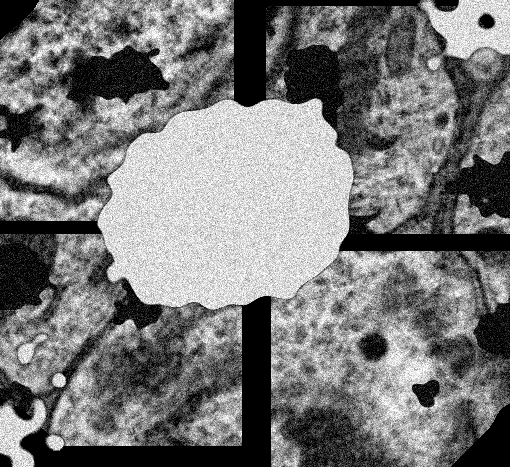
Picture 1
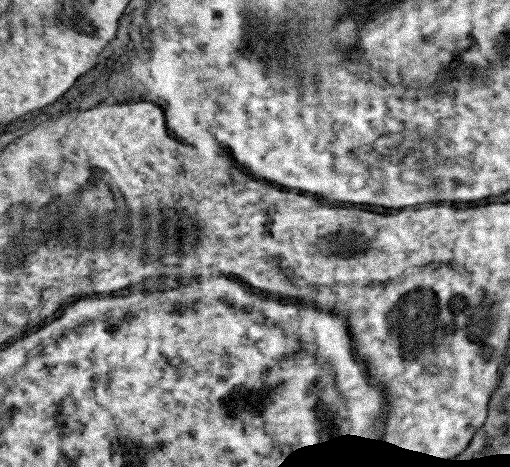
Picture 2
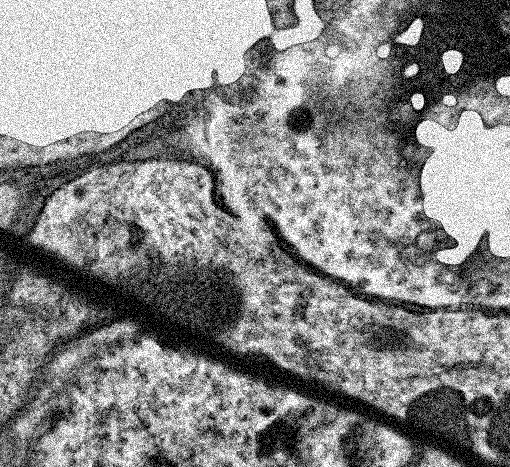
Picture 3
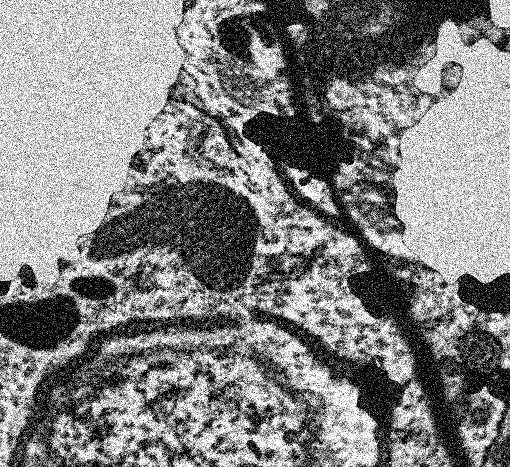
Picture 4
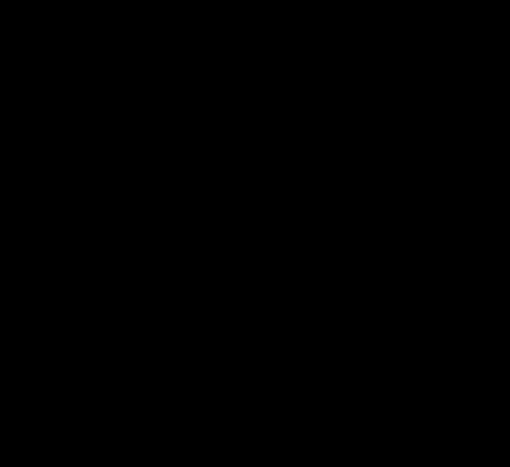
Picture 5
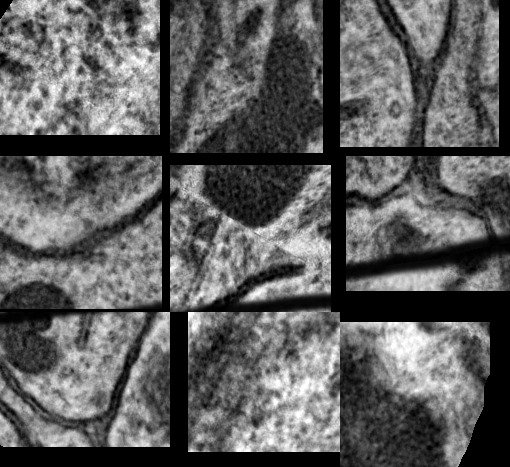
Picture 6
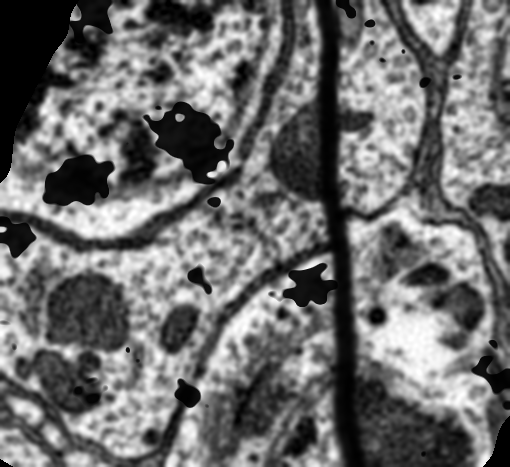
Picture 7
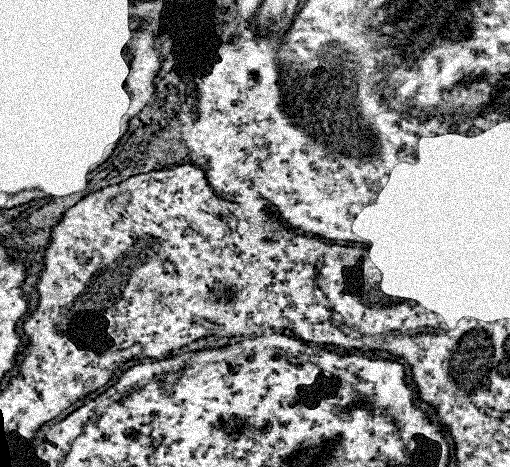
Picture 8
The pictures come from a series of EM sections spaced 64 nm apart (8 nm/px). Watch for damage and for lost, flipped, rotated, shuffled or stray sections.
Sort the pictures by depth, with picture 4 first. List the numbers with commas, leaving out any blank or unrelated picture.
4, 6, 7, 1, 3, 2, 8

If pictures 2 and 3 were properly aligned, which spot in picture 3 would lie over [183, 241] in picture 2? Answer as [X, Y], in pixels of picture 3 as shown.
[215, 315]

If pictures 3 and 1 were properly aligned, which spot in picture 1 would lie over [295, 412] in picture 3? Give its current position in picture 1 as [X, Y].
[89, 103]

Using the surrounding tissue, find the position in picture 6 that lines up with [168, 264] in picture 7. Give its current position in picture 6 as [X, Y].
[120, 279]

